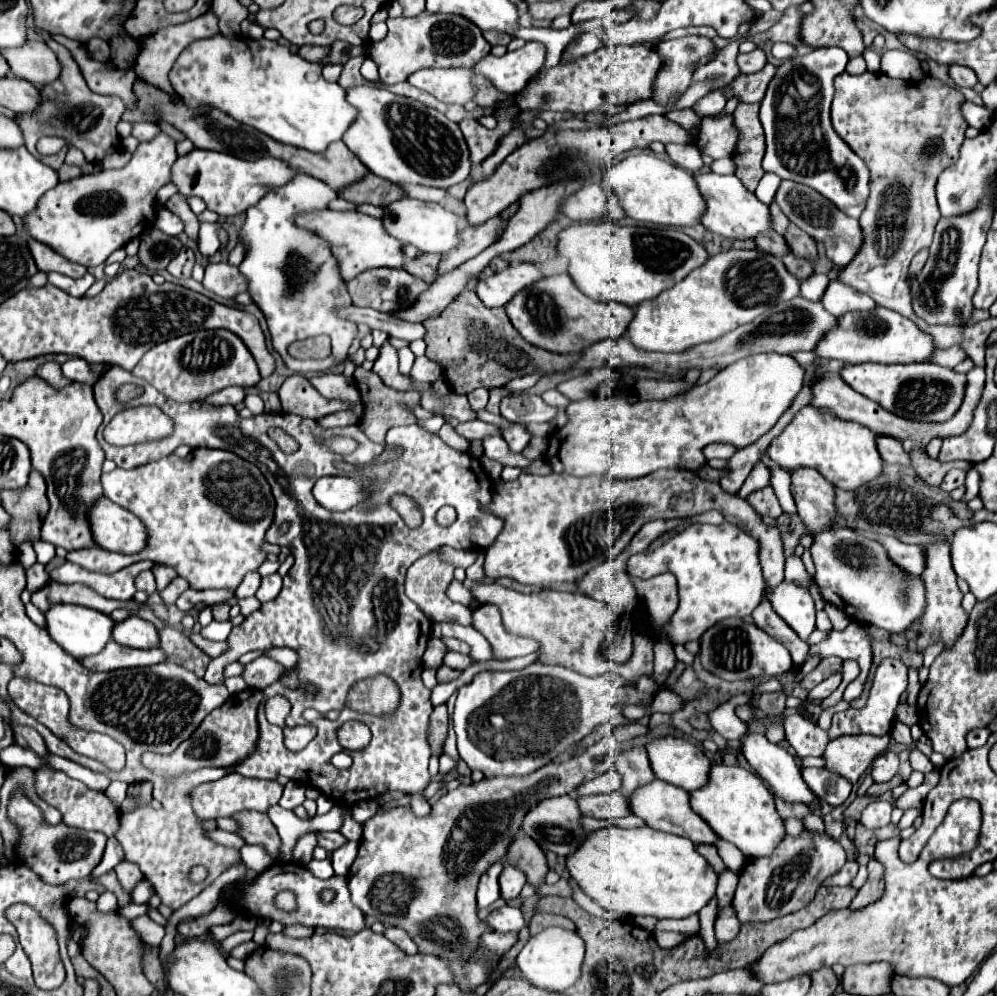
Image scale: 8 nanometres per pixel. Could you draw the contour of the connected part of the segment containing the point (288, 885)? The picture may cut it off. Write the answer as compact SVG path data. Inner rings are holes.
M280 861L276 865L272 865L270 869L266 869L262 875L258 875L258 879L250 885L242 885L236 895L234 901L242 905L244 911L256 915L256 917L270 917L270 919L278 919L284 925L292 925L292 923L302 923L308 927L324 927L324 929L342 929L342 931L362 931L364 929L364 915L362 911L350 903L350 891L348 891L348 879L346 877L330 877L326 881L314 877L304 865L296 865L296 863L286 863ZM284 889L292 889L292 893L296 895L296 909L290 913L284 913L282 909L278 909L274 905L274 899L278 893L282 893ZM320 889L334 889L336 897L332 903L322 903L320 901Z

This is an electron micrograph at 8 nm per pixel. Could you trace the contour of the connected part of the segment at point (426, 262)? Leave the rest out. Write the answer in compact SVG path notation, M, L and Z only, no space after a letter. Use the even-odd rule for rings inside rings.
M420 253L416 259L408 261L404 265L404 269L408 273L412 273L414 277L420 277L426 283L432 283L436 267L438 267L438 261L440 261L440 257L436 253Z

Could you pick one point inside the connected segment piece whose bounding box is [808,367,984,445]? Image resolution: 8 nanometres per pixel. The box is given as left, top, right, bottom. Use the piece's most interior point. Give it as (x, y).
(829, 391)

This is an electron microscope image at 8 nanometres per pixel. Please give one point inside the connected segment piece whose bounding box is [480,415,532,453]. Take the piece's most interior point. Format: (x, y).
(517, 436)

